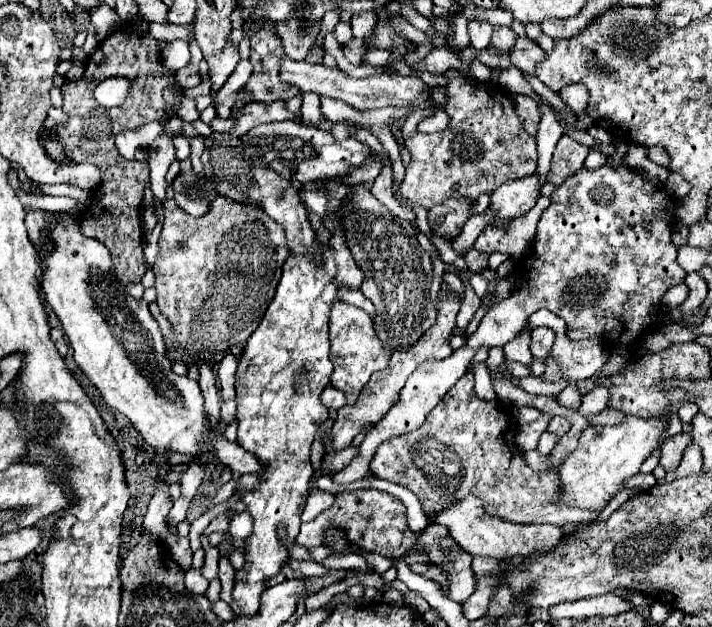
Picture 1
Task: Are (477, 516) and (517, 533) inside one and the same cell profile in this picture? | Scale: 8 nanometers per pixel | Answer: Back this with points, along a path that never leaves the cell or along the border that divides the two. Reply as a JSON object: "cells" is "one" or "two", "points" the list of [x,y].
{"cells":"one","points":[[493,530]]}

